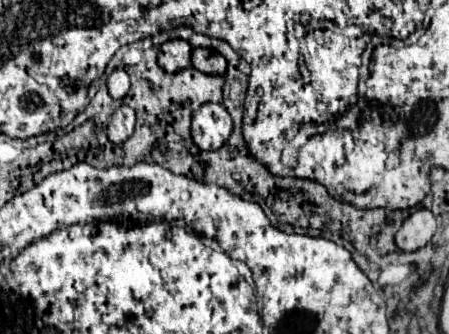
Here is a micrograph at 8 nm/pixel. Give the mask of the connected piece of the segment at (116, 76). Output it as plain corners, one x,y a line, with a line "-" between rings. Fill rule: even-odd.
115,69
107,79
107,87
113,99
123,99
129,91
129,75
125,73
125,69

